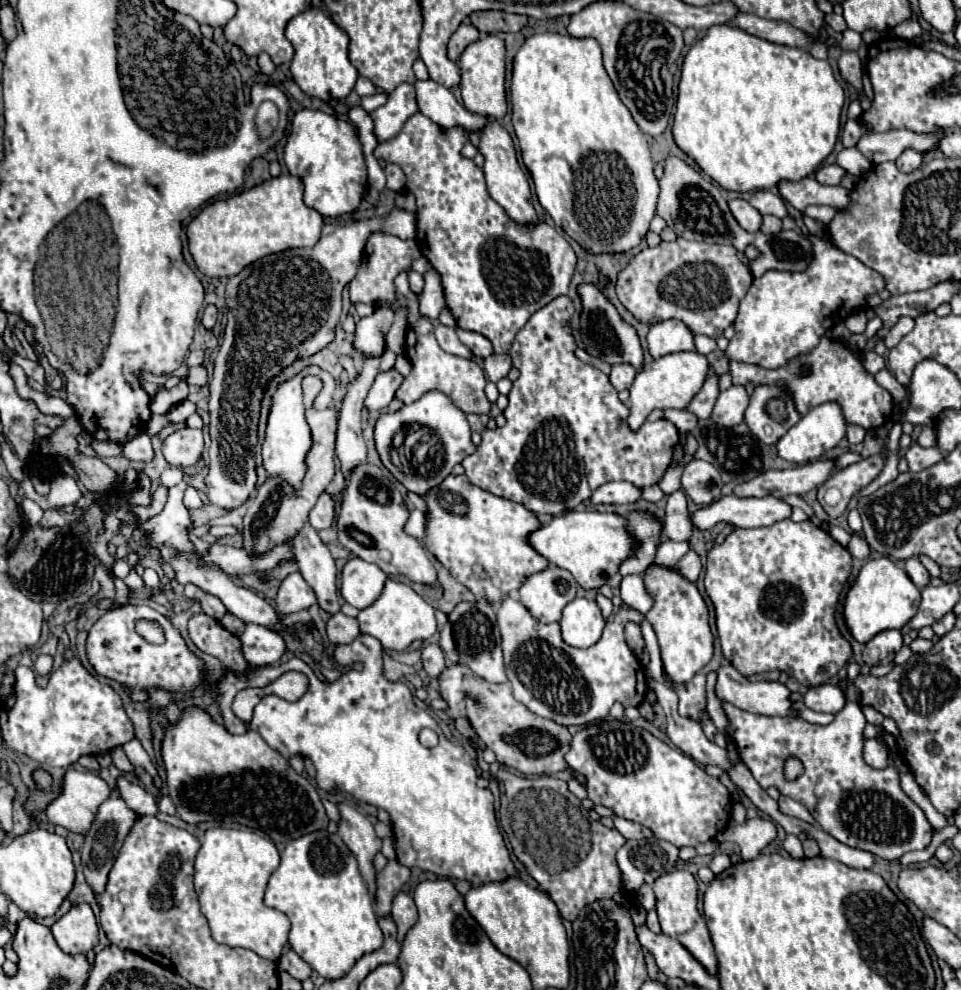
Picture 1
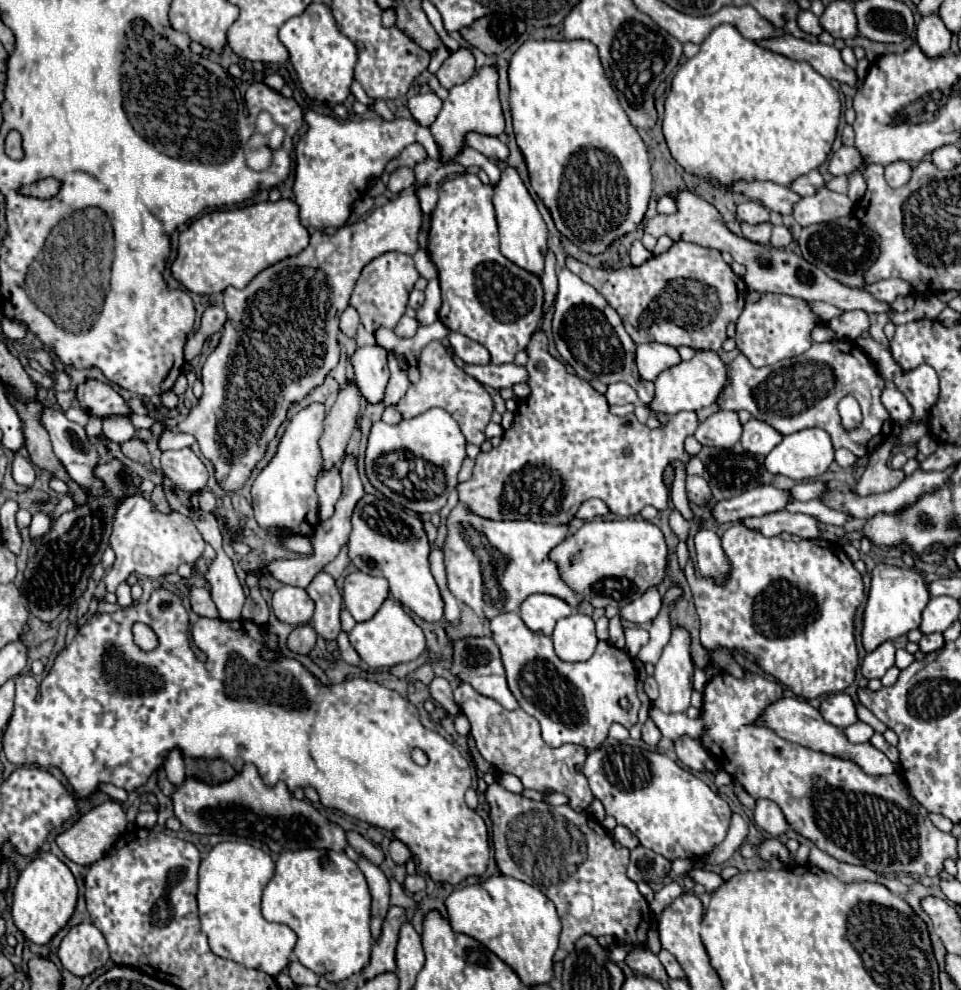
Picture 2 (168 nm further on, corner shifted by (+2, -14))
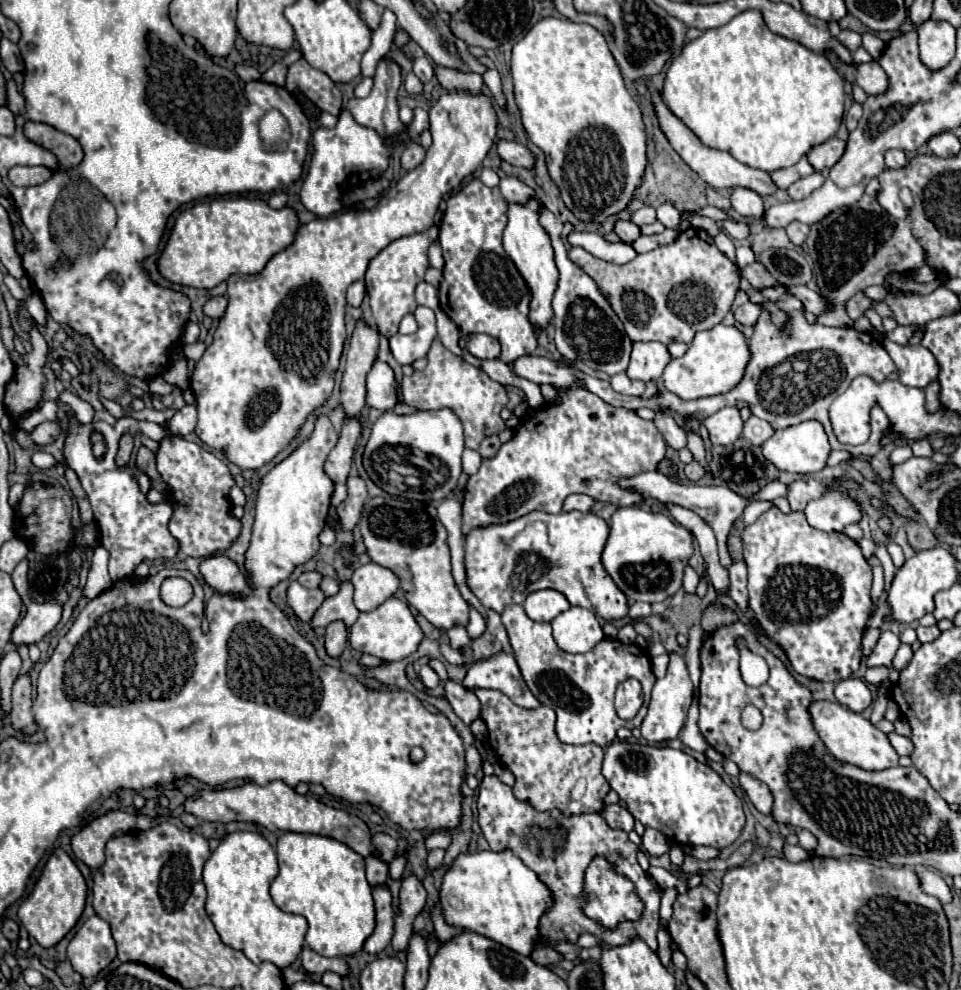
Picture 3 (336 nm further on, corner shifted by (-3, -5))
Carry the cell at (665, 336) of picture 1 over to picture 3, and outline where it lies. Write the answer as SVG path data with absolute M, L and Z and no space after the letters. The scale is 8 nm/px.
M634 342L626 374L628 378L642 382L660 380L668 362L670 354L662 342Z

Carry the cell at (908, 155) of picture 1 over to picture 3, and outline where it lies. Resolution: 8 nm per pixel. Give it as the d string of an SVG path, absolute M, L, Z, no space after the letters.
M888 150L886 168L902 168L902 166L906 166L906 154L902 150Z

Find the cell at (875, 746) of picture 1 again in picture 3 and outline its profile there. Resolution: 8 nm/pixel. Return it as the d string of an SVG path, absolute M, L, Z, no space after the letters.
M828 700L812 702L810 714L814 720L814 728L818 730L822 742L826 744L828 752L836 760L858 766L858 768L868 770L868 772L878 772L878 770L898 766L900 756L894 750L894 746L890 744L888 736L884 732L880 732L874 724L870 724L870 720L862 718L860 714L848 710L846 706L840 706L838 702L828 702Z

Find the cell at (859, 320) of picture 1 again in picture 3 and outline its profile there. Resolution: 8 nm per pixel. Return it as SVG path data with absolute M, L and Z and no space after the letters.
M916 330L908 344L900 346L892 340L884 340L884 348L896 364L898 380L904 386L926 388L934 378L938 378L938 362L930 350L920 344L922 330Z

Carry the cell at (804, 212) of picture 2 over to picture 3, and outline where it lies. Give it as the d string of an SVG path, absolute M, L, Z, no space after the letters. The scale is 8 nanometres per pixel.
M814 172L814 174L808 174L800 180L796 180L792 186L788 186L788 196L792 200L802 200L806 196L810 196L816 188L820 188L824 184L824 176L820 172Z

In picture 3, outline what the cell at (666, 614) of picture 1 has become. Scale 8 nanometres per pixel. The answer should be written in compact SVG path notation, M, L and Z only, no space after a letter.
M670 654L670 666L664 678L656 680L654 688L652 688L652 698L650 698L650 706L648 706L648 714L642 720L640 732L642 738L646 738L648 742L664 742L664 740L674 740L678 738L680 730L684 728L686 722L686 712L692 704L692 694L694 694L694 686L690 682L684 658L678 654Z

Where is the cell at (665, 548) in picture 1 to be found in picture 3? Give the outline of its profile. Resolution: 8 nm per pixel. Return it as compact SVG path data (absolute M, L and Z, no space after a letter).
M634 602L632 606L630 606L630 618L632 620L638 620L638 618L646 618L646 616L650 616L652 614L652 606L648 604L648 602Z

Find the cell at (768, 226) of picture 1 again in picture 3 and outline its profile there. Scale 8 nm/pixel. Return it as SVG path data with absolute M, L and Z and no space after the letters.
M792 222L792 224L786 226L788 238L792 240L794 246L802 246L802 244L806 242L806 238L808 238L808 230L810 230L810 228L808 228L806 224L802 224L802 222Z

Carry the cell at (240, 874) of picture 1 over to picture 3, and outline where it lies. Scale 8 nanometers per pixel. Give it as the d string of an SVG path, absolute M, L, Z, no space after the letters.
M232 832L232 834L228 834L220 842L220 846L212 852L208 862L204 864L204 886L206 886L206 892L208 892L206 912L208 912L210 920L214 922L214 926L216 926L224 944L244 952L254 964L268 960L268 962L276 964L278 968L286 968L302 952L308 922L306 922L304 916L282 912L272 902L268 888L270 888L270 882L276 878L276 874L278 874L276 852L264 836L260 836L256 832Z

